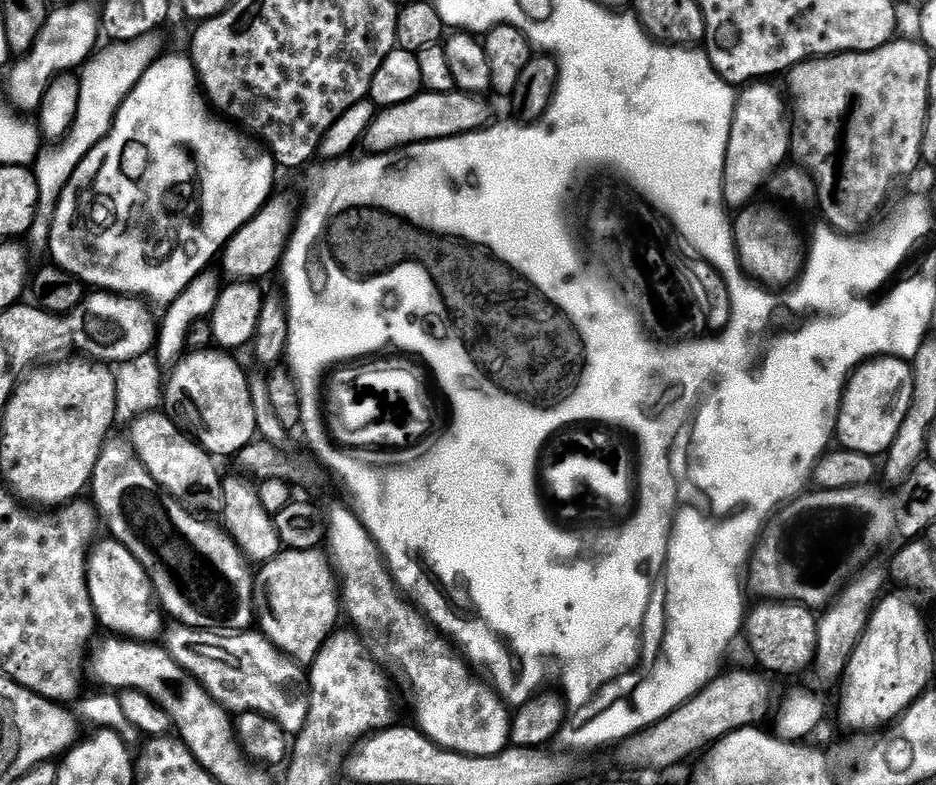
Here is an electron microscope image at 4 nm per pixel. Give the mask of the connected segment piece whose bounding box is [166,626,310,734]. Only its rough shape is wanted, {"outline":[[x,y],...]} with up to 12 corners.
{"outline":[[256,630],[167,651],[229,713],[308,723],[309,677]]}

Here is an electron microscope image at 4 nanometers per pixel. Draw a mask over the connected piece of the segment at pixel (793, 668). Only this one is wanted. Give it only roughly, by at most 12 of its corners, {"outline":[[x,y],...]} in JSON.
{"outline":[[760,602],[746,636],[768,672],[813,667],[818,616],[791,602]]}

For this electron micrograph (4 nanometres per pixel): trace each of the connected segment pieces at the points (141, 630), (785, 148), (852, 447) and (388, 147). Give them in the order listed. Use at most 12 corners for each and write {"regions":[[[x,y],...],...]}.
{"regions":[[[97,543],[88,589],[117,637],[155,641],[162,612],[124,544]],[[768,82],[739,93],[722,190],[757,199],[790,156],[785,99]],[[899,356],[869,358],[844,385],[835,435],[873,458],[914,394]],[[421,91],[377,111],[362,144],[372,154],[479,132],[479,95]]]}

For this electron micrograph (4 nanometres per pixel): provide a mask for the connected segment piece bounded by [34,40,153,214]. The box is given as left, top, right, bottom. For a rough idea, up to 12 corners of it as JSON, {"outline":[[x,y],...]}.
{"outline":[[141,40],[109,45],[80,76],[68,152],[36,164],[53,211],[81,158],[111,131],[151,64]]}

